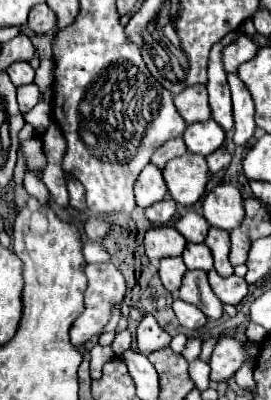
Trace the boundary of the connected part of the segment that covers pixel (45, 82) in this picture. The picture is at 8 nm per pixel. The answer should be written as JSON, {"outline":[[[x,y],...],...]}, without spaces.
{"outline":[[[42,59],[42,61],[40,61],[40,67],[36,69],[36,79],[34,79],[34,83],[40,87],[40,93],[42,93],[42,95],[52,87],[52,81],[54,81],[52,69],[54,69],[52,59]]]}

